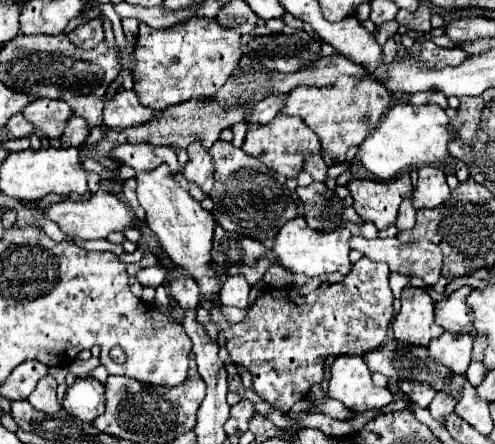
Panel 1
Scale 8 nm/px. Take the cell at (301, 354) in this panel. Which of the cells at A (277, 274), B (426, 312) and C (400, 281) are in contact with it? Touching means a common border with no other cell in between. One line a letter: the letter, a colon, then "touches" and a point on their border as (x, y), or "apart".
A: touches (276, 286)
B: touches (390, 323)
C: touches (389, 286)

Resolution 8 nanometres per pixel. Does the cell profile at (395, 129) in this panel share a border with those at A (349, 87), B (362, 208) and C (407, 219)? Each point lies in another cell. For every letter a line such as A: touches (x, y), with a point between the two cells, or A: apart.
A: touches (382, 116)
B: touches (391, 179)
C: apart

